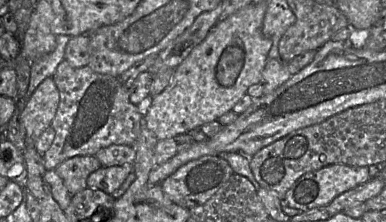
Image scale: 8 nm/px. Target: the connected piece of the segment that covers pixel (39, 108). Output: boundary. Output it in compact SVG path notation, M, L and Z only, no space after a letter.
M46 77L28 98L20 113L20 122L25 128L26 146L34 146L41 133L50 127L58 104L58 89L52 77Z

